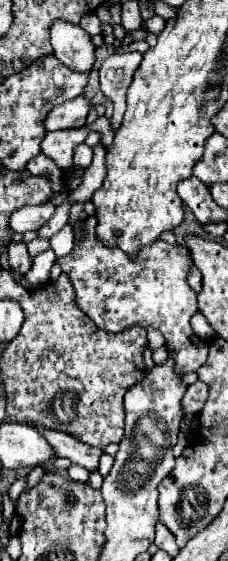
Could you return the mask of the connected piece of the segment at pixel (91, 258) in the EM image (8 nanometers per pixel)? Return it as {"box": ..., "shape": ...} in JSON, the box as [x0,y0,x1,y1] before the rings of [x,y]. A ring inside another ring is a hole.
{"box":[56,216,208,372],"shape":[[[88,216],[82,226],[82,238],[74,242],[72,252],[56,260],[74,286],[76,306],[102,330],[122,332],[134,324],[160,330],[166,338],[166,348],[176,352],[178,372],[198,370],[208,358],[208,344],[190,328],[190,318],[196,314],[196,292],[186,282],[192,268],[188,250],[180,244],[152,242],[136,254],[126,254],[98,242],[96,226],[98,218]]]}

